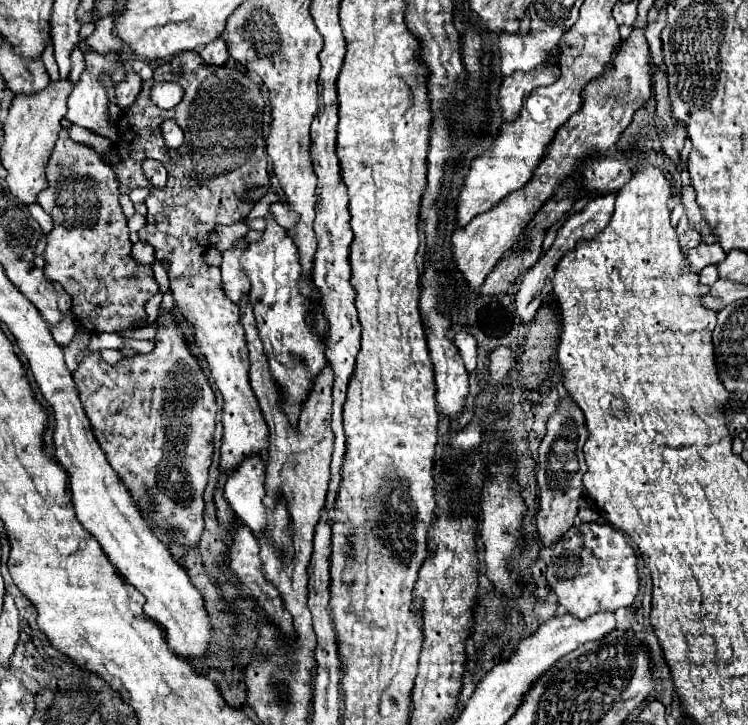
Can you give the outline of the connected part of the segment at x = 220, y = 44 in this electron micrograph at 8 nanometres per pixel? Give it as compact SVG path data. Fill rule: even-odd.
M219 38L219 40L211 42L211 44L207 44L205 50L201 52L201 58L203 58L203 62L205 62L207 66L223 66L225 60L229 58L225 42Z

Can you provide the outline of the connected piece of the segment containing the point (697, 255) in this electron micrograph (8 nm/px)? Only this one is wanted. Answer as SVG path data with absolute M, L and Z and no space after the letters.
M699 244L697 248L687 252L687 258L689 258L691 268L701 272L709 264L719 264L725 256L723 256L723 248L719 244Z

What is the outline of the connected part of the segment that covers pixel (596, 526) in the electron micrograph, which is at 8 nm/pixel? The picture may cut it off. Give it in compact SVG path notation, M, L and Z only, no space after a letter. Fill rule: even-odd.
M585 522L573 526L561 538L591 538L591 540L559 540L555 544L555 560L547 568L547 582L549 588L559 596L559 604L577 618L587 618L597 612L615 612L617 608L631 606L637 590L639 590L639 576L637 576L637 558L633 548L627 544L625 536L615 528L599 522Z

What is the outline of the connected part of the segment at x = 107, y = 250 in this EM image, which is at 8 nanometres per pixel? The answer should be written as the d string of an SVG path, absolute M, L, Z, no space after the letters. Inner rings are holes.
M61 130L61 132L59 132L59 140L57 140L53 152L51 152L51 158L49 158L49 164L47 164L45 172L47 172L49 188L39 194L39 204L41 204L41 208L43 208L47 214L51 214L53 220L55 220L55 228L53 228L53 232L47 236L47 248L45 248L45 278L47 278L49 282L61 284L63 290L73 298L73 314L75 314L75 320L77 320L77 324L79 324L83 330L87 330L87 332L117 332L117 330L127 330L127 328L131 328L133 322L145 320L145 318L147 318L147 314L145 314L145 302L147 302L153 294L159 292L159 284L157 284L157 280L153 278L153 268L151 268L151 266L143 266L143 264L139 264L139 262L135 262L135 260L131 258L131 248L133 248L133 244L131 244L131 240L129 240L127 218L125 218L125 214L123 214L123 210L121 210L121 204L119 204L119 180L117 180L113 168L111 168L109 164L101 162L99 156L97 156L91 148L85 148L85 146L75 144L75 142L67 136L67 130ZM75 246L97 246L97 248L93 248L93 250L75 250Z

